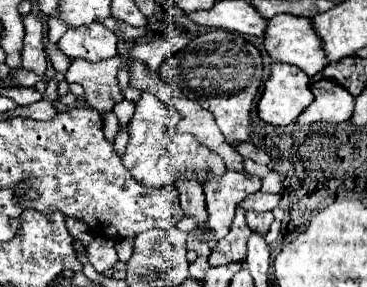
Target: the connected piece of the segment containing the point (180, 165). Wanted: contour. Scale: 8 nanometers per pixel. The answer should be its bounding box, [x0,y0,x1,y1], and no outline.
[123,92,225,186]

